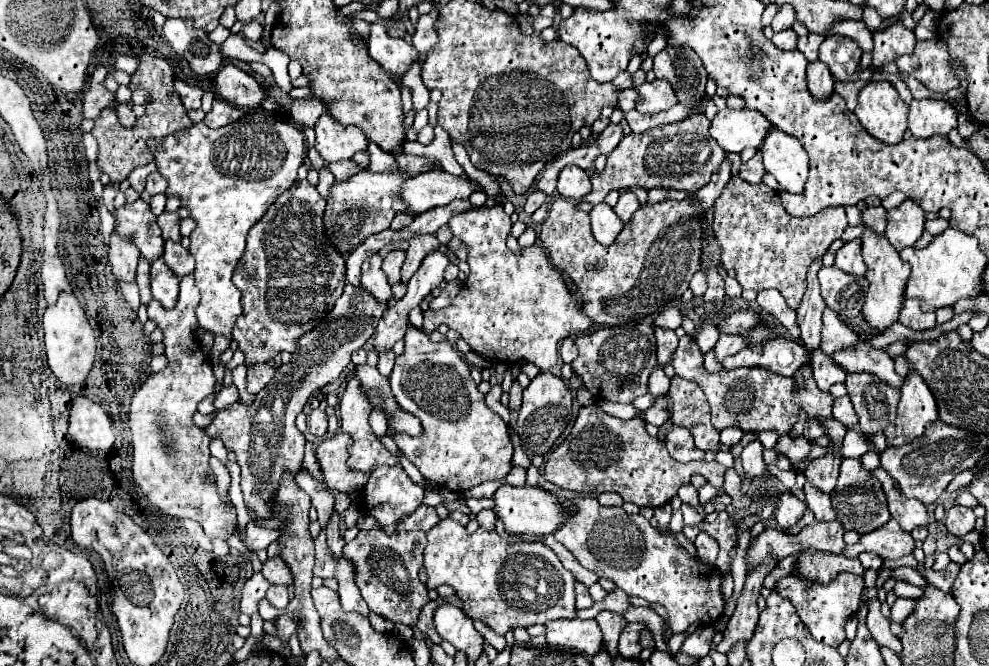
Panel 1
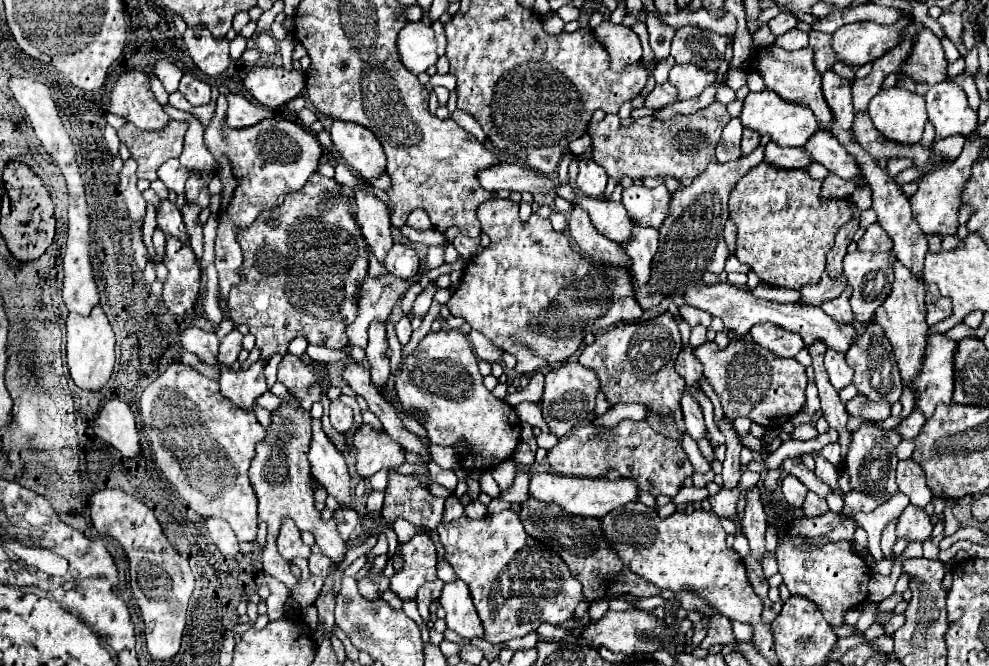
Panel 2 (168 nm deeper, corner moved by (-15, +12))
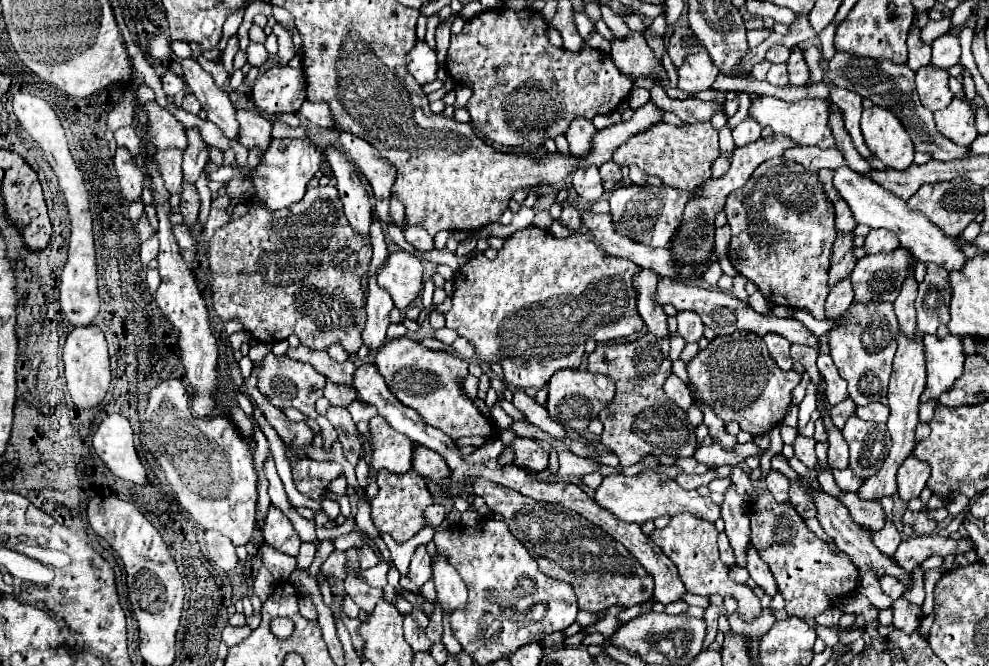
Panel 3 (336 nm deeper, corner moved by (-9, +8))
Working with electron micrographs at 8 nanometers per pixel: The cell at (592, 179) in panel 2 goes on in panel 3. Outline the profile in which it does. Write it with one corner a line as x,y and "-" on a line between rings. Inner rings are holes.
590,166
588,170
576,170
572,176
572,186
578,196
586,198
588,202
596,202
604,194
602,178
596,166

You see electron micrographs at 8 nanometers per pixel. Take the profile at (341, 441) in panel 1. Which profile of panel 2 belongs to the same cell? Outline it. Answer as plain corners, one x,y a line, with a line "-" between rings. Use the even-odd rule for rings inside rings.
362,424
354,432
350,440
350,452
356,456
354,468
362,478
368,478
382,468
400,466
404,462
402,446
386,432
378,432
368,424

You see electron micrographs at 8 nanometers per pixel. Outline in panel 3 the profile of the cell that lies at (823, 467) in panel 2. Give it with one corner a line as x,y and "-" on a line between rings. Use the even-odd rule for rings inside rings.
798,436
796,440
794,440
794,456
800,460
800,462
804,462
808,468
814,468
814,464
816,464
816,454
814,454
814,444
816,444
816,440
814,438
804,438
804,436

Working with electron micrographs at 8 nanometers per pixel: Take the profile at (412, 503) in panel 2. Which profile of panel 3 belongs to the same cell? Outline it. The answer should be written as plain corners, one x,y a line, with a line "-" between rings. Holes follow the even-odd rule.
380,470
376,476
376,482
380,486
378,494
372,498
372,522
380,532
388,532
398,544
410,540
414,534
418,534
424,528
424,508
434,504
432,494
426,488
426,482
418,472
410,470
406,474
394,474

